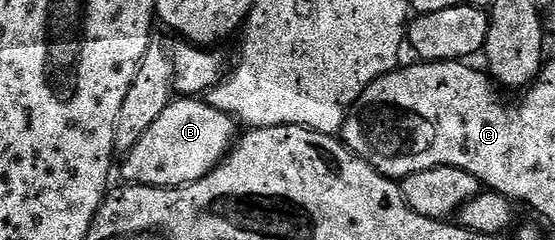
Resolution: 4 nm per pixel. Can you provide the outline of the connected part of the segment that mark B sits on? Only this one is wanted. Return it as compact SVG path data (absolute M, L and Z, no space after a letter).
M175 99L170 102L168 107L164 107L164 115L160 115L160 119L156 119L156 123L152 123L152 127L148 127L148 131L144 131L140 143L136 143L136 147L132 147L132 151L121 158L120 169L122 165L123 177L121 180L132 185L150 185L154 189L172 189L180 185L191 185L193 181L199 181L207 177L224 160L236 141L234 128L236 128L236 122L233 117L229 117L224 111L218 111L216 107L212 107L204 99Z

